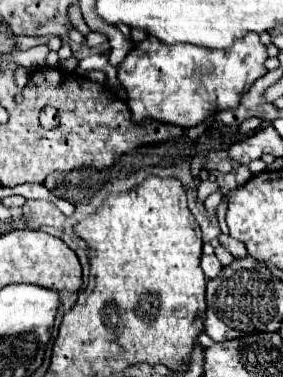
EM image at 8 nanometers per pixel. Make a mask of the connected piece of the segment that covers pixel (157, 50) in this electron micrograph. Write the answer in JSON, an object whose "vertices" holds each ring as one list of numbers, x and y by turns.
{"vertices":[[248,33,234,41,230,49,222,51,190,43,164,45,160,39,148,35,130,49,126,59,118,65,118,81,128,93,134,123,154,119,160,123,194,127,216,111,234,109,244,91,266,73,266,59,266,47,256,33]]}

